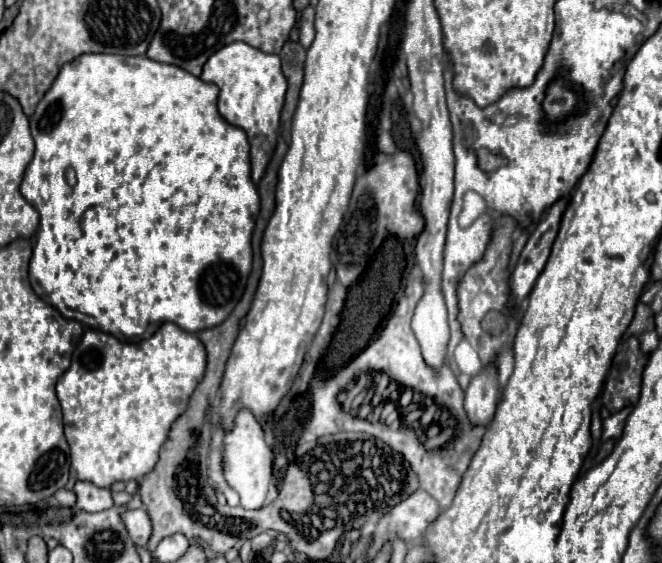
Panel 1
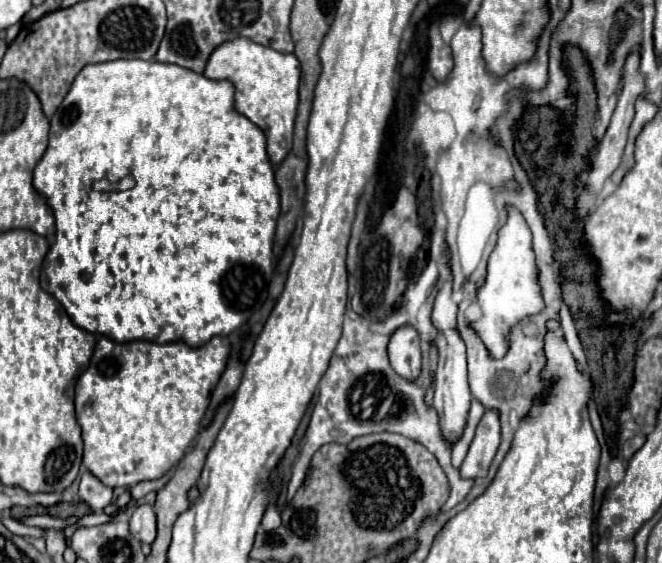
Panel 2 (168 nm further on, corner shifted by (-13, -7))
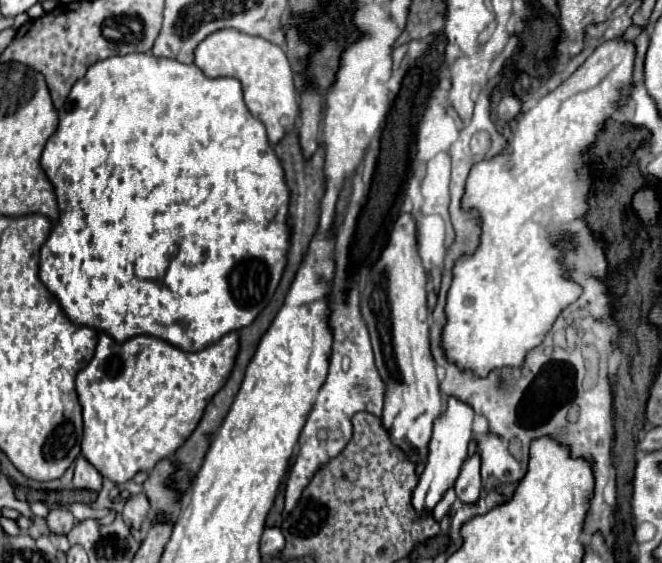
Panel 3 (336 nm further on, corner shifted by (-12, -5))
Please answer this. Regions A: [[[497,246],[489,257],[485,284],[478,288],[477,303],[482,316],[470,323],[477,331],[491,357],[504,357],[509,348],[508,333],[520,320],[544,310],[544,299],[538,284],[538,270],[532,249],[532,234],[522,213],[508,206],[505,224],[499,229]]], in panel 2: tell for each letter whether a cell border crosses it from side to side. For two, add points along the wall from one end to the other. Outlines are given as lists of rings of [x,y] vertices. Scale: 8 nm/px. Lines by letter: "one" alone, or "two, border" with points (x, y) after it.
A: one

